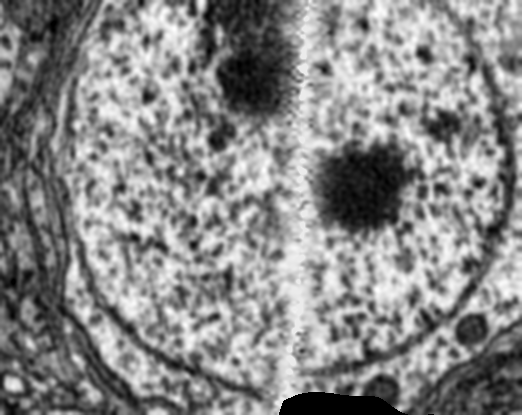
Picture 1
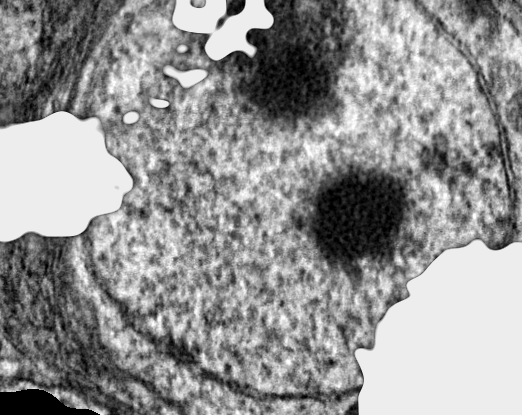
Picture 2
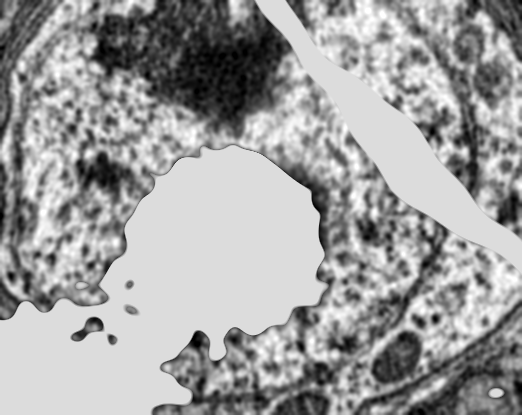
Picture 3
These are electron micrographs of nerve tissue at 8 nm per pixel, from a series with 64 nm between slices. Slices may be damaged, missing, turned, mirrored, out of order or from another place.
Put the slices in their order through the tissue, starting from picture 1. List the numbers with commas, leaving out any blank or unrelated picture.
1, 2, 3

